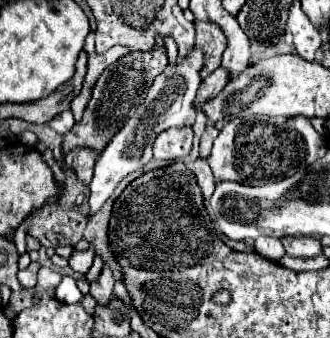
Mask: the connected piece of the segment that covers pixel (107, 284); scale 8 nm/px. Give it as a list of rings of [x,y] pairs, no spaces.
[[[104,268],[102,274],[98,276],[98,280],[90,282],[90,294],[96,298],[98,304],[108,304],[110,302],[112,288],[114,288],[114,278],[112,278],[110,268]]]

